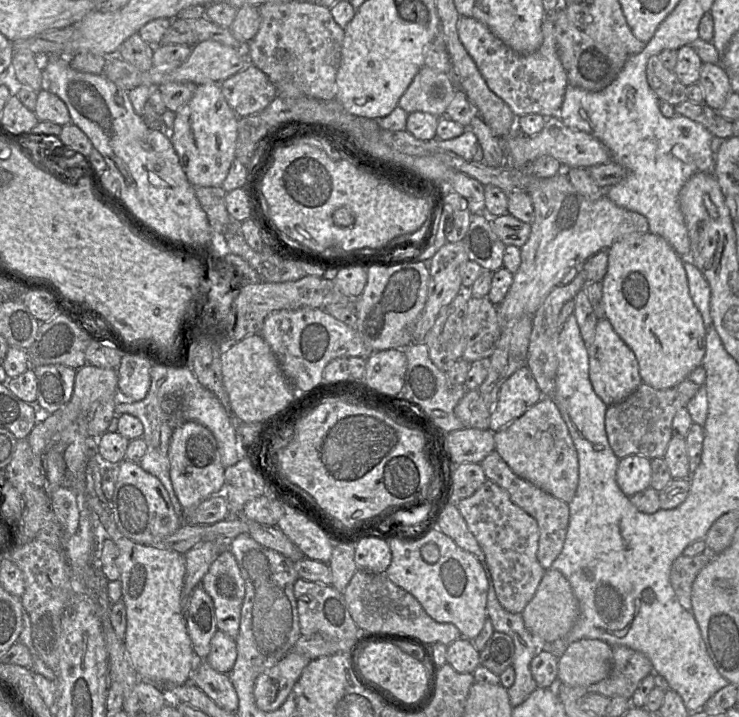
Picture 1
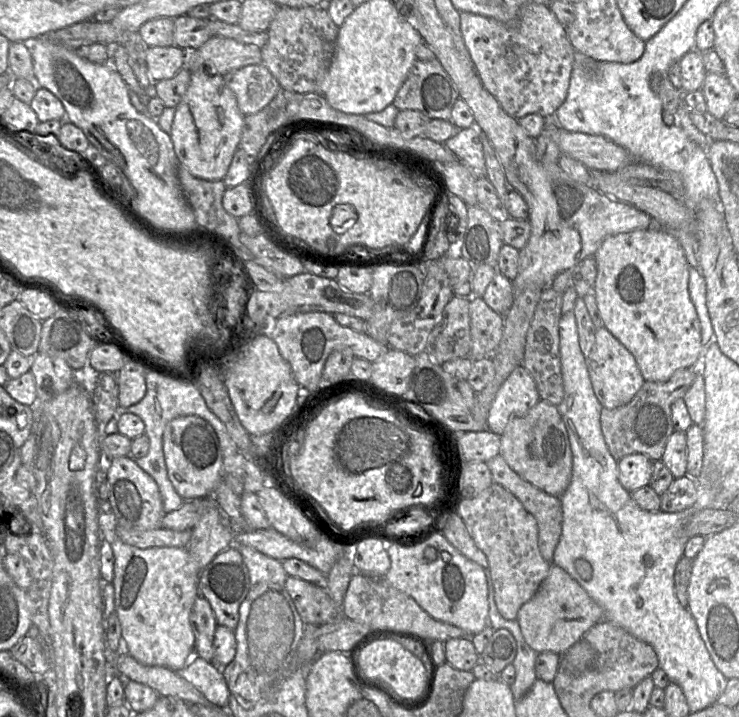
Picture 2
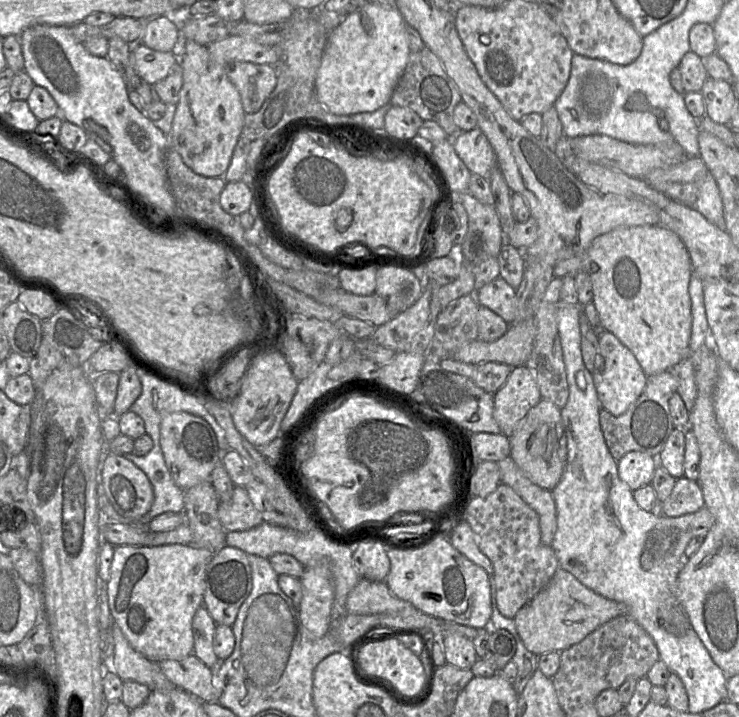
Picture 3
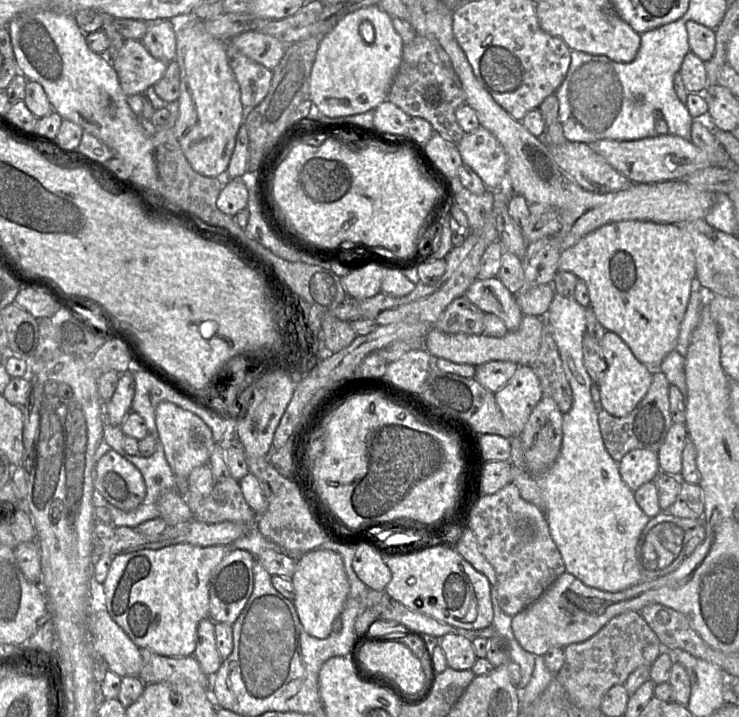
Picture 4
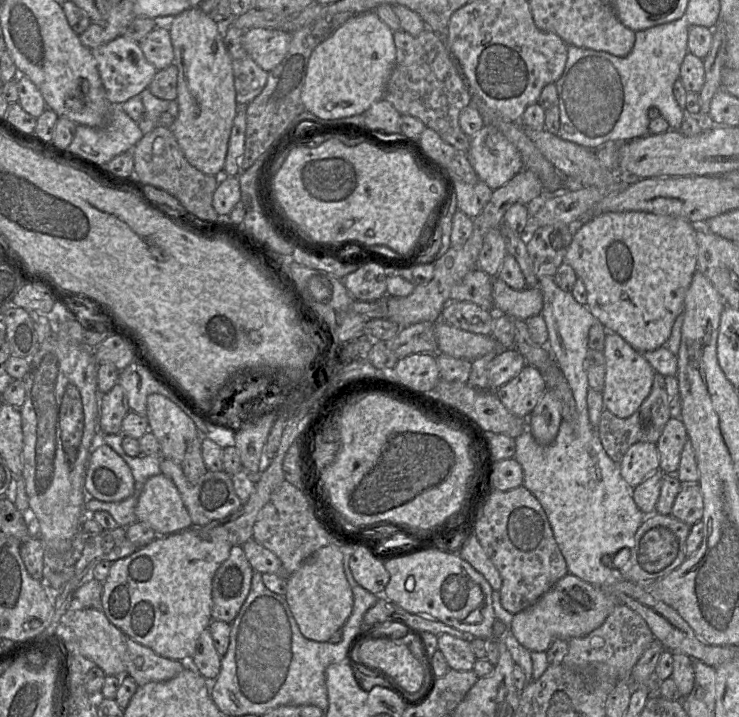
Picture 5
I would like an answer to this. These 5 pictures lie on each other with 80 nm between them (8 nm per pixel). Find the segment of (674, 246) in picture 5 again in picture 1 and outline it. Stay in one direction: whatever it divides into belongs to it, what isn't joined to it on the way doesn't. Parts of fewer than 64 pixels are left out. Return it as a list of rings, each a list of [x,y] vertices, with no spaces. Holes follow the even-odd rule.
[[[651,232],[623,237],[607,252],[608,269],[602,280],[605,318],[634,352],[642,381],[658,390],[673,388],[702,366],[706,349],[707,330],[690,297],[684,261],[663,237]]]

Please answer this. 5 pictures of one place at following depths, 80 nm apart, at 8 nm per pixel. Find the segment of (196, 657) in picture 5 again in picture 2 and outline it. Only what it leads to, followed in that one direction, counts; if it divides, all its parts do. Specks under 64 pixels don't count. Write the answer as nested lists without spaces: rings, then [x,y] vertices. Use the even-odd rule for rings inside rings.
[[[202,595],[194,602],[190,613],[190,626],[195,637],[194,656],[212,662],[214,634],[217,627],[210,603]]]

